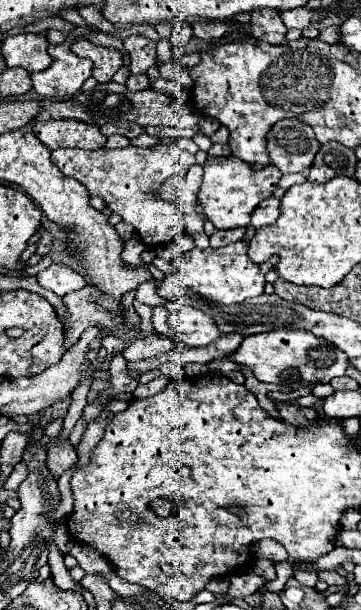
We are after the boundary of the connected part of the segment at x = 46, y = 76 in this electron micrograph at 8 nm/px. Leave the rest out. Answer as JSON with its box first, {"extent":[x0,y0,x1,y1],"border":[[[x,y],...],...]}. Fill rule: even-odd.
{"extent":[30,34,92,100],"border":[[[70,34],[68,40],[60,46],[48,46],[48,54],[52,56],[52,66],[30,74],[32,88],[42,98],[66,100],[74,96],[82,84],[92,76],[92,60],[80,58],[70,50],[70,44],[80,38]]]}

